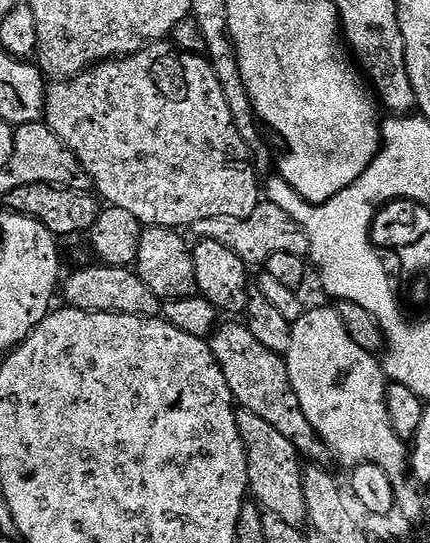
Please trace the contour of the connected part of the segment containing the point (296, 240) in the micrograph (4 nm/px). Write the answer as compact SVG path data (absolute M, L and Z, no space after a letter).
M268 203L257 204L249 217L215 215L215 219L199 219L199 223L191 226L191 233L194 233L194 238L202 241L223 243L223 247L235 251L235 255L239 255L239 259L249 267L264 266L265 260L279 251L304 258L309 256L309 236L303 231L303 227L295 223L295 219L291 219L291 215L283 211L283 207Z

